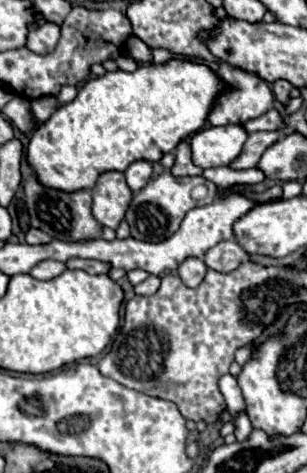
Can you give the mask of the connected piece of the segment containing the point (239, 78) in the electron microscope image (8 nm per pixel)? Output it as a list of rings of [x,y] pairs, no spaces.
[[[220,63],[220,67],[216,69],[216,73],[228,81],[232,87],[222,93],[208,117],[210,121],[210,127],[222,127],[222,125],[230,125],[230,123],[246,123],[250,119],[256,119],[260,115],[264,115],[266,111],[272,109],[272,103],[274,103],[274,93],[272,89],[268,87],[266,81],[262,81],[260,77],[256,77],[254,73],[248,73],[244,69],[236,69],[228,63]]]

